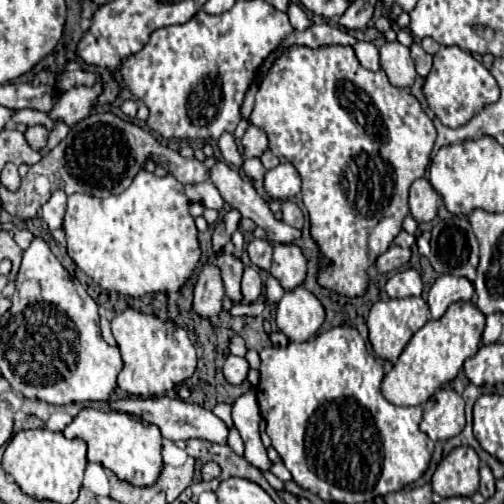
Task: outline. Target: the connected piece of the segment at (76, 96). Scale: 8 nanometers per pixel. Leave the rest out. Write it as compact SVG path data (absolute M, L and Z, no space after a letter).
M98 80L92 86L74 86L60 94L56 108L48 114L52 120L64 120L68 126L84 120L98 104L98 96L106 90L106 82Z

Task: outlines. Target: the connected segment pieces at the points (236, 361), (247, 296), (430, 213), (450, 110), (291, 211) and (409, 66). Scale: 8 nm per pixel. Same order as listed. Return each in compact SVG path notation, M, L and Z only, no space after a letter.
M228 356L226 362L224 362L224 378L228 384L242 384L246 380L246 374L248 374L248 362L246 358L238 358L238 356Z
M253 266L244 267L242 275L242 294L244 294L244 304L250 304L258 299L262 292L262 278L259 270Z
M426 177L418 178L410 186L410 214L418 222L430 222L438 214L440 194L432 188Z
M442 46L434 54L434 68L426 76L424 82L424 96L428 100L428 106L434 110L436 118L448 126L458 128L466 124L478 110L482 110L488 104L494 104L500 98L500 88L490 74L488 68L482 66L480 60L476 60L470 52L458 48L458 46Z
M290 200L282 202L282 220L294 228L302 228L304 216L302 216L302 210L298 208L298 204L294 204Z
M398 40L386 42L380 48L380 64L394 86L412 86L414 84L416 68L414 68L414 60L410 56L410 48L402 46Z

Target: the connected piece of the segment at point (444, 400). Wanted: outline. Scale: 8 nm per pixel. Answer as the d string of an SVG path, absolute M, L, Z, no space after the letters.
M454 388L436 390L424 406L420 428L434 442L458 436L464 428L464 398Z

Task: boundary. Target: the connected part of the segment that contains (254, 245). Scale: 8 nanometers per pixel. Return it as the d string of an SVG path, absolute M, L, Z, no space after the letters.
M254 238L248 244L248 256L250 256L252 264L256 264L262 270L268 270L270 268L270 260L272 260L272 244L268 240Z

